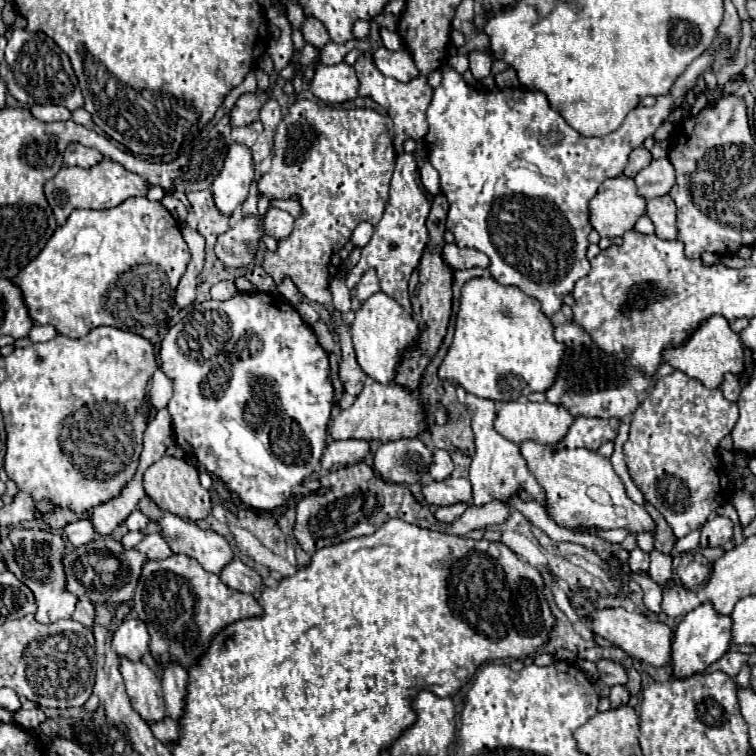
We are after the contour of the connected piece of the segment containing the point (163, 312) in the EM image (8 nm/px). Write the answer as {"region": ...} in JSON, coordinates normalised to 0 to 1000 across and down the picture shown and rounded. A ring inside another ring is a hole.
{"region":[[[173,261],[168,266],[163,266],[160,271],[149,274],[149,276],[139,276],[139,279],[123,279],[123,276],[99,276],[91,290],[86,292],[86,298],[75,300],[73,308],[67,311],[65,321],[54,329],[54,335],[49,337],[49,343],[44,343],[38,351],[33,351],[28,356],[28,364],[22,364],[22,369],[15,369],[17,374],[22,374],[22,380],[28,380],[30,390],[33,390],[33,403],[38,406],[38,417],[44,417],[44,427],[46,430],[70,430],[81,443],[86,446],[110,446],[115,443],[120,435],[131,433],[131,430],[144,430],[144,433],[155,433],[155,435],[163,435],[163,438],[176,438],[197,451],[202,451],[210,440],[213,433],[218,433],[218,427],[224,425],[224,417],[226,417],[226,409],[229,409],[229,393],[231,393],[231,382],[234,382],[234,374],[239,369],[239,364],[245,361],[245,353],[250,348],[250,329],[247,329],[247,321],[242,319],[239,313],[239,306],[237,306],[237,295],[226,287],[226,282],[213,271],[213,269],[202,269],[197,266],[194,261]],[[115,300],[115,335],[94,335],[91,332],[97,329],[99,324],[99,316],[104,311],[104,306]]]}

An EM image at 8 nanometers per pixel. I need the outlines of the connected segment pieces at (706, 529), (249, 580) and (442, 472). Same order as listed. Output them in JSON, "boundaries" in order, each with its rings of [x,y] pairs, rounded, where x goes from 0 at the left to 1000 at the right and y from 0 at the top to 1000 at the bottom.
{"boundaries":[[[[943,684],[927,697],[927,724],[956,724],[970,710],[970,692],[962,684]]],[[[316,739],[300,745],[300,747],[292,753],[290,766],[292,766],[300,776],[306,776],[306,779],[311,779],[311,782],[319,782],[319,784],[332,784],[332,787],[337,787],[337,784],[345,782],[345,763],[343,763],[335,753],[329,753],[324,745],[319,745]]],[[[578,594],[573,599],[573,612],[567,618],[567,628],[575,636],[586,636],[586,634],[591,634],[597,628],[597,623],[599,623],[599,610],[597,610],[594,599],[586,597],[586,594]]]]}

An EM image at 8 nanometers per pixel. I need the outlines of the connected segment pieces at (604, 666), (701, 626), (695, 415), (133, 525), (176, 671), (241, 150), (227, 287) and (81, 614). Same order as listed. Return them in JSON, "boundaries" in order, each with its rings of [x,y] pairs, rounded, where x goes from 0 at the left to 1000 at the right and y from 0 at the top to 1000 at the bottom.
{"boundaries":[[[[795,872],[795,874],[790,874],[790,888],[792,888],[795,901],[800,906],[806,906],[806,909],[829,903],[829,885],[821,877],[816,877],[816,874]]],[[[930,798],[922,806],[911,808],[898,829],[893,832],[890,851],[888,851],[888,896],[890,898],[909,898],[922,890],[930,890],[938,880],[946,877],[967,851],[967,819],[962,813],[948,813],[940,798]]],[[[901,491],[872,499],[837,546],[832,581],[824,589],[832,628],[880,684],[893,710],[925,700],[948,671],[964,663],[970,644],[946,594],[972,565],[975,549],[975,533],[962,530],[954,515],[935,515]]],[[[181,673],[165,687],[165,694],[171,697],[171,702],[184,702],[184,700],[189,700],[194,692],[197,692],[197,687],[194,687],[187,676],[181,676]]],[[[221,877],[216,882],[216,922],[221,933],[221,943],[226,951],[237,951],[242,946],[242,925],[245,925],[245,906],[247,906],[247,885],[239,877]]],[[[308,189],[303,194],[292,229],[287,231],[279,247],[287,276],[298,284],[306,284],[308,276],[324,266],[332,239],[335,239],[332,200],[321,189]]],[[[290,372],[290,374],[284,374],[284,377],[279,380],[279,385],[276,385],[276,390],[279,390],[282,396],[287,396],[287,398],[298,398],[298,396],[313,390],[313,388],[316,388],[316,385],[313,385],[313,380],[308,377],[308,372]]],[[[112,790],[104,792],[102,806],[99,806],[99,811],[97,811],[97,819],[104,821],[104,824],[110,824],[115,832],[120,832],[120,829],[123,829],[123,816],[126,816],[126,806],[123,806],[120,795],[112,792]]]]}

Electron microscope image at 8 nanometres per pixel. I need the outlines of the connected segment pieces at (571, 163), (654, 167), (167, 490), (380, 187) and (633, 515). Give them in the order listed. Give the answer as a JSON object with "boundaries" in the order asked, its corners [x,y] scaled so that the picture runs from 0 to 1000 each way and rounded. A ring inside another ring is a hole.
{"boundaries":[[[[940,62],[938,67],[933,67],[927,75],[922,75],[922,78],[906,91],[906,97],[890,110],[888,120],[885,120],[882,126],[872,126],[872,128],[869,128],[869,136],[866,136],[864,142],[851,142],[851,139],[840,142],[840,144],[832,147],[832,152],[827,155],[824,165],[821,165],[816,173],[811,173],[811,176],[806,176],[806,179],[800,179],[800,181],[771,181],[771,179],[766,179],[758,168],[753,168],[753,165],[745,160],[745,155],[742,155],[737,147],[731,147],[731,144],[726,142],[726,134],[724,134],[724,128],[721,128],[716,120],[700,120],[700,118],[684,115],[684,118],[665,118],[665,120],[652,120],[652,123],[636,123],[636,120],[631,120],[631,118],[618,115],[618,110],[612,107],[612,102],[610,102],[594,83],[586,83],[583,91],[581,91],[583,99],[586,99],[586,107],[583,107],[583,112],[575,118],[573,134],[570,134],[570,139],[567,139],[567,144],[565,144],[567,176],[565,176],[562,187],[565,187],[565,194],[567,194],[567,213],[570,213],[570,218],[578,224],[581,237],[583,237],[583,253],[589,255],[589,261],[591,261],[591,266],[594,266],[591,303],[602,311],[602,324],[607,324],[607,327],[623,327],[623,329],[631,329],[631,332],[642,335],[642,337],[647,340],[647,345],[649,345],[649,348],[647,348],[647,358],[649,358],[649,366],[652,366],[652,369],[657,369],[660,374],[668,374],[668,377],[689,380],[697,390],[705,390],[708,396],[716,398],[716,409],[718,409],[718,414],[721,414],[724,419],[731,419],[731,417],[742,409],[745,393],[758,385],[761,372],[769,369],[769,366],[774,366],[774,364],[779,361],[779,345],[776,345],[776,340],[774,340],[774,332],[776,332],[776,327],[779,327],[776,311],[779,311],[779,306],[784,303],[782,295],[779,295],[779,284],[776,284],[776,269],[779,269],[779,263],[787,258],[787,253],[792,250],[792,245],[795,245],[803,234],[819,234],[819,231],[824,229],[824,224],[827,224],[827,218],[829,218],[832,202],[835,202],[837,197],[848,194],[851,187],[853,187],[856,181],[861,181],[861,179],[866,176],[866,171],[885,155],[885,149],[888,149],[896,139],[901,139],[906,123],[919,112],[922,99],[930,97],[930,91],[940,89],[940,81],[943,81],[940,67],[943,67],[943,62]],[[689,192],[705,192],[705,194],[710,194],[710,200],[705,200],[705,202],[697,200],[694,208],[689,208]],[[718,192],[747,192],[747,194],[753,194],[755,200],[761,200],[761,202],[755,205],[758,210],[753,210],[753,205],[750,205],[750,210],[742,210],[742,205],[734,202],[734,200],[718,200],[718,197],[737,197],[737,194],[718,194]],[[681,210],[692,210],[692,213],[708,218],[708,224],[713,226],[713,231],[716,231],[716,234],[731,237],[731,242],[726,242],[726,245],[716,245],[716,242],[705,245],[705,242],[700,242],[697,247],[702,247],[702,250],[692,250],[692,253],[689,253],[689,250],[673,250],[673,247],[671,247],[671,253],[668,253],[665,258],[657,258],[657,255],[655,255],[655,247],[657,247],[657,242],[668,234],[668,229],[676,224],[676,216],[679,216]]],[[[864,210],[853,224],[840,231],[843,255],[851,263],[882,258],[893,245],[893,226],[885,210]]],[[[213,604],[208,612],[202,612],[192,626],[189,626],[189,642],[192,649],[197,652],[197,657],[213,671],[221,673],[242,687],[250,689],[266,689],[279,679],[279,655],[274,647],[266,644],[263,631],[261,631],[261,620],[247,615],[242,607],[231,607],[231,604]]],[[[396,131],[366,165],[358,224],[340,239],[343,258],[356,266],[393,261],[398,271],[398,284],[390,287],[385,311],[366,319],[366,332],[351,332],[348,356],[366,377],[374,369],[385,369],[403,396],[433,406],[451,454],[448,499],[456,520],[467,525],[480,515],[485,496],[472,483],[462,433],[440,406],[435,372],[448,361],[448,332],[464,316],[467,303],[478,292],[499,298],[509,279],[515,239],[525,210],[520,184],[522,173],[515,152],[501,152],[485,142],[454,144]]],[[[694,583],[684,589],[702,628],[710,634],[721,652],[721,679],[739,697],[750,697],[761,705],[769,697],[787,697],[792,702],[832,697],[835,705],[866,702],[864,687],[856,681],[853,671],[840,668],[827,652],[824,636],[811,623],[803,604],[779,594],[726,594],[726,589],[710,583]],[[792,644],[792,663],[779,655],[779,647]]]]}

